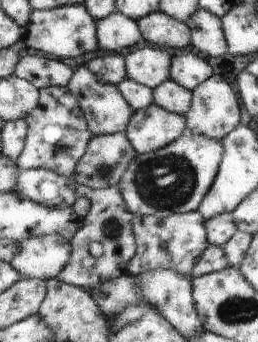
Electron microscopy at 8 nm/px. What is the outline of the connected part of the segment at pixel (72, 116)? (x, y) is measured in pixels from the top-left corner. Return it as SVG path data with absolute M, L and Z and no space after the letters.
M50 86L42 89L40 101L41 104L27 119L29 136L17 164L22 170L47 169L74 178L94 136L80 98L69 87Z

